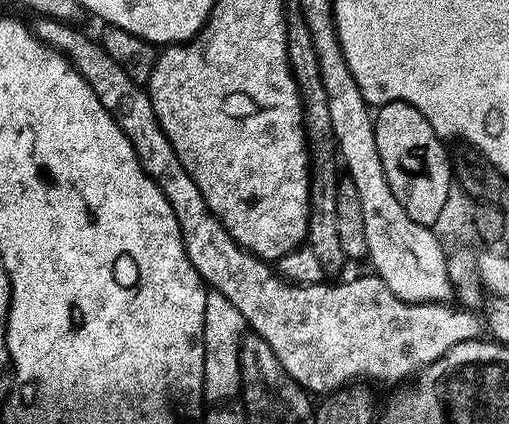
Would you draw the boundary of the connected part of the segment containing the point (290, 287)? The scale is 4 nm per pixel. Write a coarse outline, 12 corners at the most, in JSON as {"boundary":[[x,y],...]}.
{"boundary":[[34,32],[90,83],[166,195],[194,271],[309,394],[415,378],[479,312],[380,277],[294,285],[210,211],[95,36]]}

